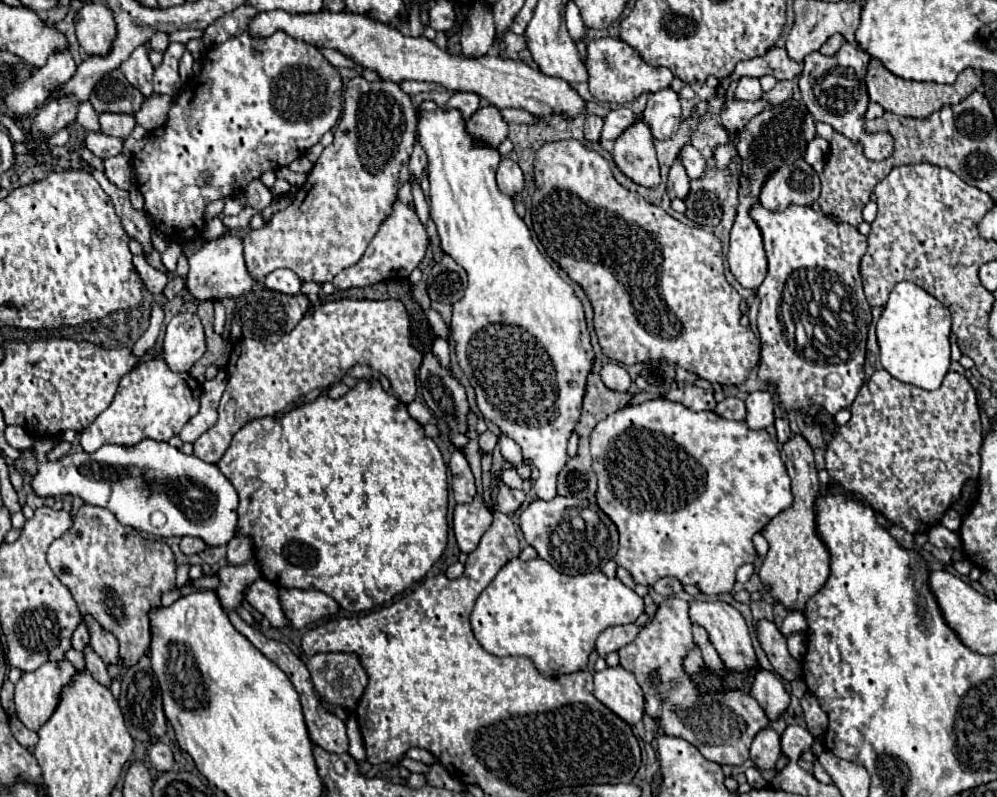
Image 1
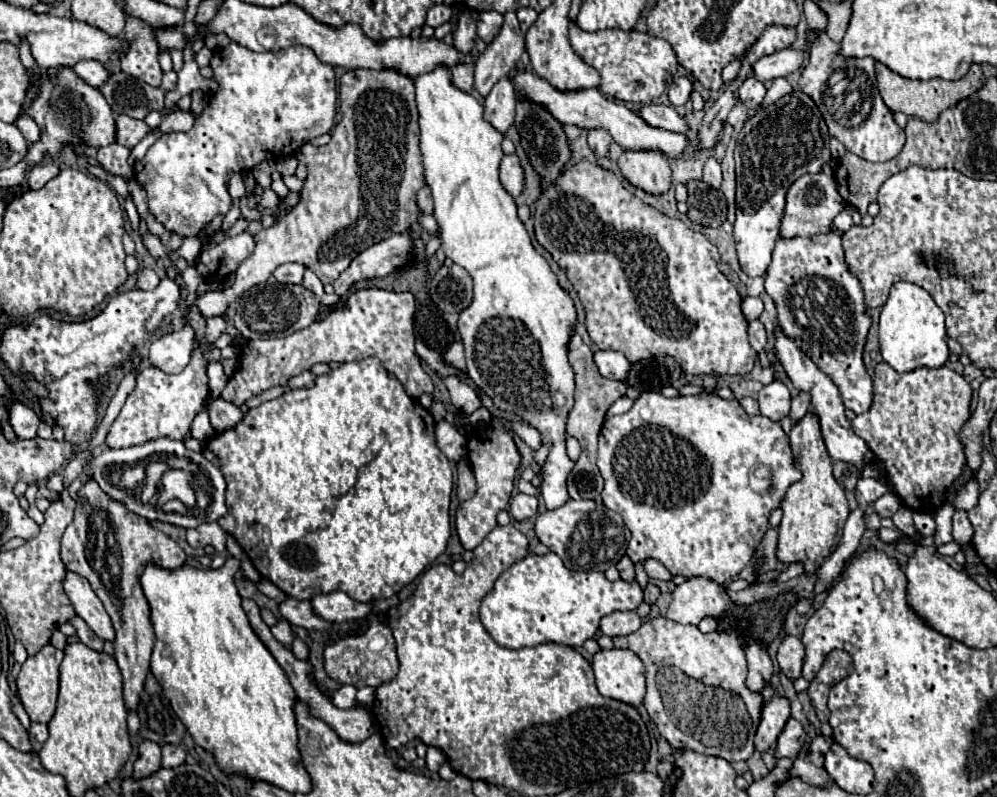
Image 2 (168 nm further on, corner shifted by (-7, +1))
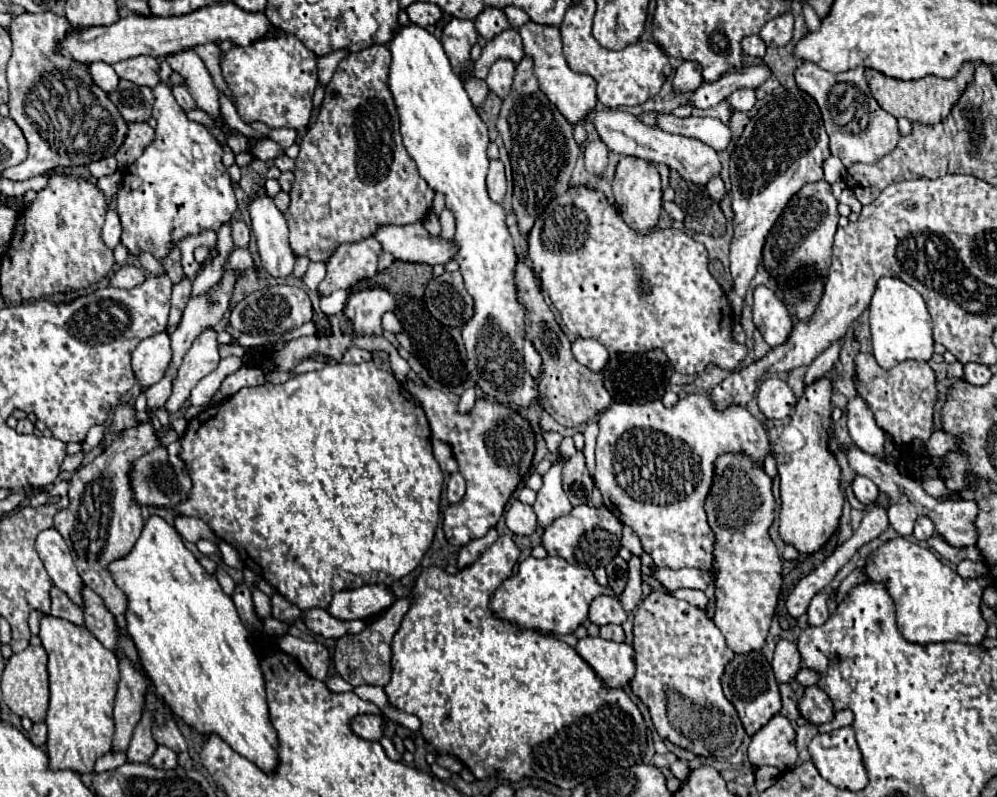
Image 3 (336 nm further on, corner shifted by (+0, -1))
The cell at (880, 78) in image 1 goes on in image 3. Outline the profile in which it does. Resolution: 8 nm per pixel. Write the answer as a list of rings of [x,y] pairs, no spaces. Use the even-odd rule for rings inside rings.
[[[963,63],[959,73],[951,79],[941,79],[941,77],[935,77],[935,75],[927,75],[923,79],[917,79],[917,81],[899,81],[899,79],[885,77],[883,73],[879,73],[875,69],[865,69],[865,77],[867,77],[867,83],[869,83],[871,95],[877,99],[877,103],[887,113],[891,113],[897,119],[907,117],[913,123],[917,121],[917,123],[925,123],[925,125],[935,125],[935,123],[941,123],[951,113],[951,107],[959,101],[967,83],[973,79],[973,71],[975,71],[973,63]]]

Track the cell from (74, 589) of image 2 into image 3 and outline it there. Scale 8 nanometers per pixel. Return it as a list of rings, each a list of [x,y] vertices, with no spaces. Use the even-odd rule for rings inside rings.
[[[49,527],[47,531],[41,531],[35,539],[35,547],[49,577],[53,579],[53,585],[65,591],[77,605],[83,605],[83,599],[81,599],[83,581],[77,573],[77,567],[59,531],[55,531],[53,527]]]

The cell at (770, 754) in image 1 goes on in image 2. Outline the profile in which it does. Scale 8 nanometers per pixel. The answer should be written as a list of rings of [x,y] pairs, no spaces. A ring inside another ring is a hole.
[[[766,685],[762,689],[762,695],[766,699],[766,705],[762,709],[762,719],[758,725],[758,733],[756,733],[756,749],[758,751],[766,751],[766,749],[774,749],[778,735],[782,733],[788,717],[790,717],[790,705],[788,699],[782,699],[776,695],[772,685]]]

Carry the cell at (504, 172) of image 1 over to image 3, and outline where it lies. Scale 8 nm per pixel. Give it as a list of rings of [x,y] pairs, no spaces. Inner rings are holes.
[[[493,159],[489,165],[489,173],[487,173],[487,191],[489,197],[495,203],[501,203],[507,191],[507,181],[505,181],[505,169],[503,163],[499,159]]]

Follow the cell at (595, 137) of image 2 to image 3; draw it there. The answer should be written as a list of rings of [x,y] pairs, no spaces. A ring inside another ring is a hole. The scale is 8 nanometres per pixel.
[[[597,139],[597,141],[589,141],[585,145],[585,169],[597,177],[603,175],[605,167],[607,167],[607,145]]]

